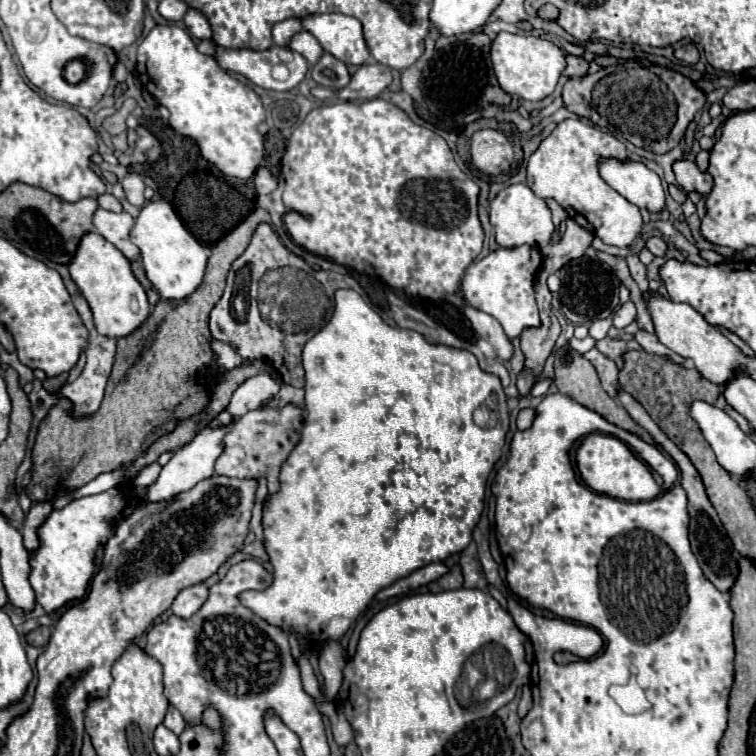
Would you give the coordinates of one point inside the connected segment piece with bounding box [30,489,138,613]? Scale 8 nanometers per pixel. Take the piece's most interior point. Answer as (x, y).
(62, 568)

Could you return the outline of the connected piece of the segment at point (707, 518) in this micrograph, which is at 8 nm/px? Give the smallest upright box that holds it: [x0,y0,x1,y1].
[620,391,740,595]

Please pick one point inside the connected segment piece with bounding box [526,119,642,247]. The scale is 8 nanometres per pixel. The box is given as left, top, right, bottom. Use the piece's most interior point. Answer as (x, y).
(565, 166)

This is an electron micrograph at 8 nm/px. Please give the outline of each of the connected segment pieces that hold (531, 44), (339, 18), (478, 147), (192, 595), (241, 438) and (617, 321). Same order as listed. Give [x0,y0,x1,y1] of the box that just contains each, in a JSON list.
[[490,33,566,101],[302,13,370,65],[470,129,522,175],[170,583,208,619],[216,403,304,493],[612,301,636,329]]

